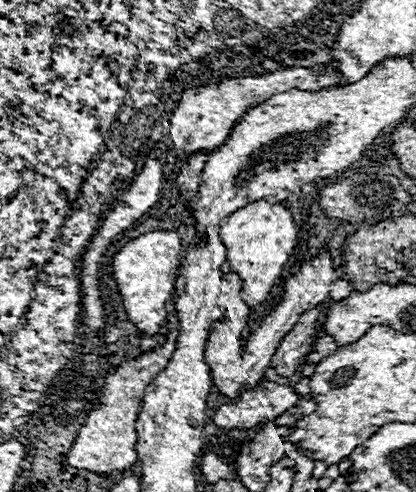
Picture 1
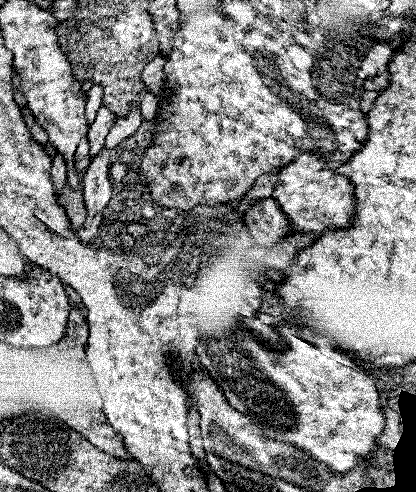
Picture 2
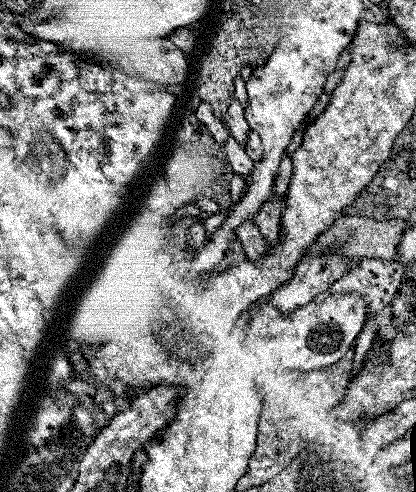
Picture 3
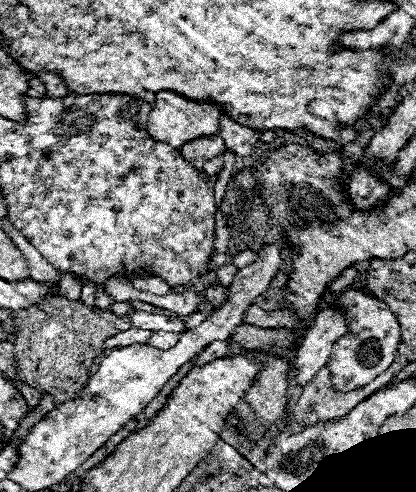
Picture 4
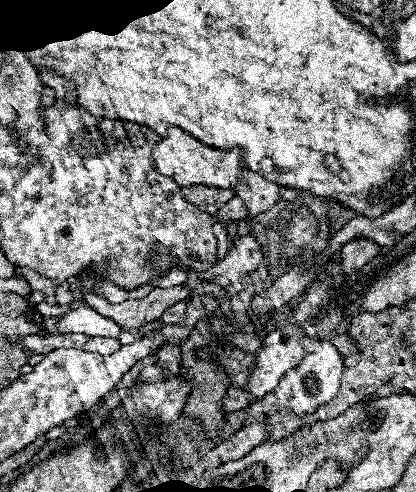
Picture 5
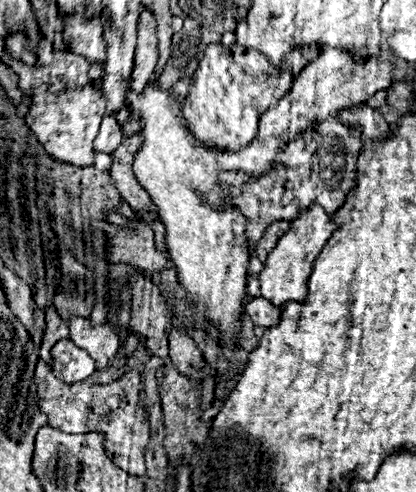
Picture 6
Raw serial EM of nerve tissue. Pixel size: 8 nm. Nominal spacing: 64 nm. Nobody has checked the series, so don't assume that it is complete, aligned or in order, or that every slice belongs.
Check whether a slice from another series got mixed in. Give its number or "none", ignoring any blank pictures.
1

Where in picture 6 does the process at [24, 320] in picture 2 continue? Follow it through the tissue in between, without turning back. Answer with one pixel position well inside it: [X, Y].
[69, 364]

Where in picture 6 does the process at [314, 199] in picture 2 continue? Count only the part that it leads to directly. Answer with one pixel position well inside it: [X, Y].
[285, 278]

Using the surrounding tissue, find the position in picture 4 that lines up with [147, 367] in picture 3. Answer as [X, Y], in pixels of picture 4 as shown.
[331, 171]

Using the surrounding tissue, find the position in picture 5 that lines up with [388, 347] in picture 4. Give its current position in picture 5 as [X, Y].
[330, 384]

